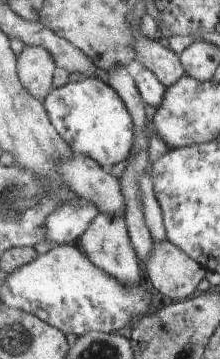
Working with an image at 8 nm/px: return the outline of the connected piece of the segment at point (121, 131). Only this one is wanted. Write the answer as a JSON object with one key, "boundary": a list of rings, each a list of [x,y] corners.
{"boundary":[[[90,76],[62,88],[54,87],[44,105],[54,128],[76,153],[92,157],[105,169],[131,157],[136,143],[134,119],[122,97],[104,77]]]}

